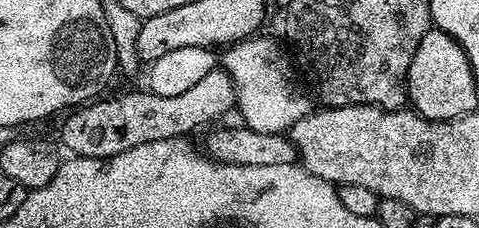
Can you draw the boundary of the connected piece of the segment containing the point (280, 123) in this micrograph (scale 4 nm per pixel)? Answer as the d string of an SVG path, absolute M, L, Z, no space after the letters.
M264 35L237 40L235 44L225 47L222 68L236 87L235 107L238 112L240 108L240 116L244 119L241 121L262 134L284 134L294 126L294 122L306 118L313 111L314 100L312 104L303 86L296 81L296 72L284 53L285 45Z

